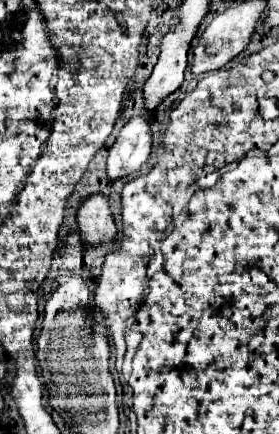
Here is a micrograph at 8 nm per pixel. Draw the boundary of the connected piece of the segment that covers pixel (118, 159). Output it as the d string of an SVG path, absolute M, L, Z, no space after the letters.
M135 116L121 128L119 138L109 148L109 158L107 158L109 178L115 182L115 180L121 180L121 178L127 178L131 174L135 174L145 164L149 154L151 154L151 126L149 126L149 120L145 116Z

